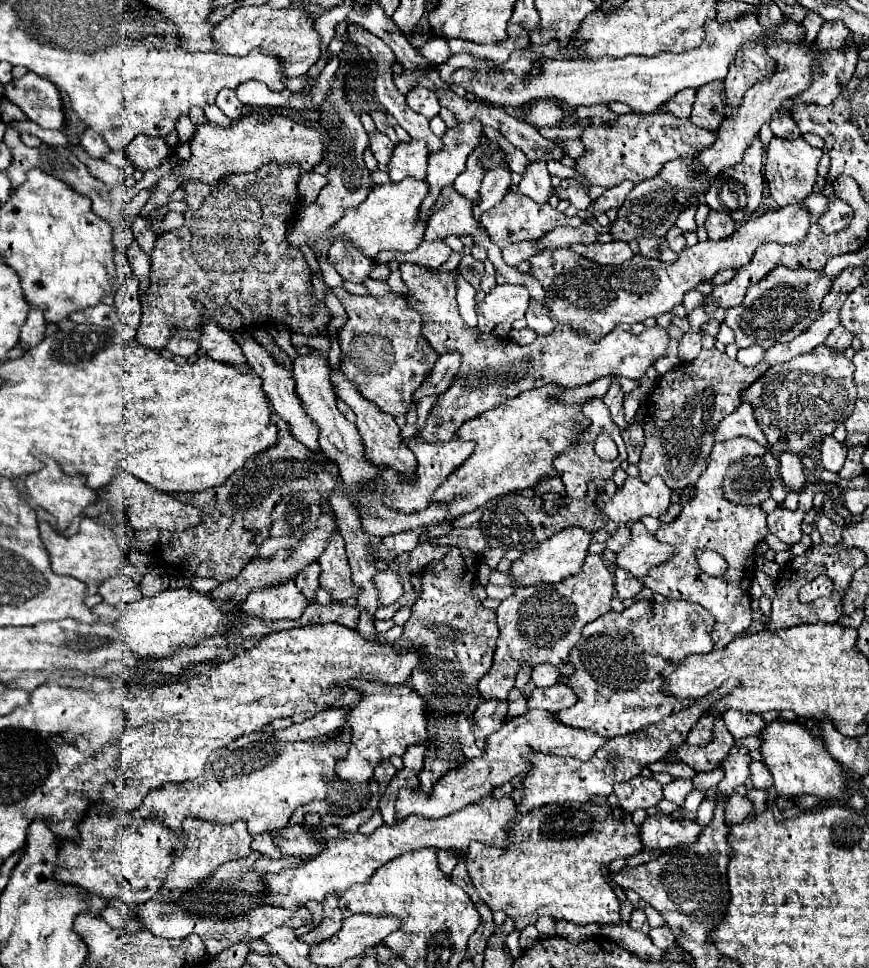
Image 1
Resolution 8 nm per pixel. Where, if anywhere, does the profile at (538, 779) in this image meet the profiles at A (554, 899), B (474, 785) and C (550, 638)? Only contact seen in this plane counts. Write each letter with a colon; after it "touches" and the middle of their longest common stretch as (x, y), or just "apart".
A: touches (554, 803)
B: touches (561, 756)
C: apart

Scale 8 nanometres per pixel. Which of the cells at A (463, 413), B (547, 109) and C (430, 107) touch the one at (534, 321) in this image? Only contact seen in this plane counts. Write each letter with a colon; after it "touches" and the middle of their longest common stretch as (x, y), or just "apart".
A: touches (549, 333)
B: apart
C: apart

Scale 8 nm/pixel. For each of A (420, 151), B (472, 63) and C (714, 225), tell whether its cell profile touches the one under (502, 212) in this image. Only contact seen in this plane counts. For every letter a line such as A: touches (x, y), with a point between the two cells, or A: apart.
A: apart
B: apart
C: apart

